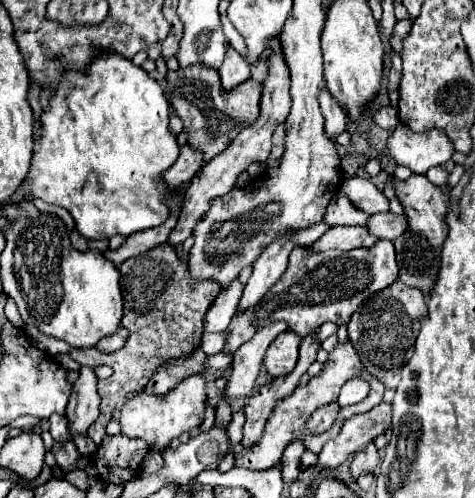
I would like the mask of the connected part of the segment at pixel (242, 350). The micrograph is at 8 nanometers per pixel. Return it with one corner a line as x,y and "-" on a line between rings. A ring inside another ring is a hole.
269,323
261,331
257,331
247,343
243,343
235,353
233,353
233,371
225,387
225,395
229,397
249,397
253,395
257,387
257,375
265,359
265,351
271,345
271,341
287,331
287,323

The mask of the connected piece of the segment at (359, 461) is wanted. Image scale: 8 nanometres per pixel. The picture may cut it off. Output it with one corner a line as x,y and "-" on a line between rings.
369,443
367,447
363,447
357,455
355,455
355,459
353,459
353,463
351,463
351,473
353,473
353,477
357,479
363,471
375,471
375,467
379,465
379,451
377,451
377,447
375,447
375,443

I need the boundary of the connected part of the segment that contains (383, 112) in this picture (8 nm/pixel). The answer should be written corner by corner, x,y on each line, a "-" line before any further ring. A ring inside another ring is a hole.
389,105
389,107
381,107
381,109
377,109
377,111
373,113
373,121
375,121
379,127
383,127
383,129
393,131
393,129
397,127
397,123
399,123
397,107

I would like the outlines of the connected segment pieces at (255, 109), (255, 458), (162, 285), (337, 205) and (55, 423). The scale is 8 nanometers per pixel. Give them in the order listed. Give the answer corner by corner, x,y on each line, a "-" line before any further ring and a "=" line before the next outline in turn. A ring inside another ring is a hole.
201,63
179,67
177,71
167,71
165,95
171,103
173,113
183,121
187,145
203,153
203,163
209,163
215,155
223,153
231,145
235,135
259,117
261,85
257,81
249,79
247,83
231,91
223,91
219,83
219,73
213,67
203,67
=
347,339
345,343
339,341
339,343
335,345
335,349
329,353
329,359
327,359
325,367
321,369
321,373
315,375
315,377
311,377
305,387
297,387
289,397
281,399
281,401
275,405
275,409
273,409
273,413
269,415
267,425
265,425
263,435
259,437
259,441
257,441
255,445
251,445
251,447
243,447
241,443
233,447
235,467
245,467
245,469
251,469
251,471
271,469
271,467
275,467
275,465
281,461
285,447
287,447
291,441
295,441
295,439
299,439
299,441
305,445
305,449
313,453
319,453
321,447
323,447
329,439
333,439
335,433
339,433
339,429
341,429
341,425
343,425
345,419
349,419
349,417
355,415
355,413
371,411
375,405
379,405
379,403
383,401
383,391
385,391
383,383
379,383
379,379
371,377
371,375
365,371
365,367
363,367
357,351
353,349
351,341
349,341
349,339
-
353,377
363,377
363,379
367,379
367,381
371,383
371,393
369,393
369,397
367,397
365,401
353,405
353,407
341,407
341,409
339,409
339,419
335,419
335,423
331,425
331,431
325,431
323,435
315,435
315,433
307,431
307,419
311,419
311,415
313,415
319,407
323,407
323,405
327,405
327,403
335,403
335,401
337,401
337,395
339,395
339,387
341,387
345,381
353,379
=
163,243
143,255
127,259
119,267
119,271
125,303
121,325
129,329
127,343
111,355
101,353
97,349
75,349
71,353
71,359
75,359
79,365
113,367
113,375
109,379
99,381
101,413
95,419
95,423
87,429
87,435
95,441
95,445
103,441
105,427
113,417
113,409
133,393
143,391
143,387
147,385
147,381
159,365
175,357
187,357
197,349
203,335
205,313
219,293
219,283
211,283
211,279
195,283
195,279
191,279
187,261
179,259
175,247
169,243
=
337,193
335,199
327,205
327,215
323,217
323,223
327,223
329,227
333,227
333,225
363,225
367,219
369,219
367,213
355,209
353,203
345,195
=
51,415
49,417
49,433
53,435
55,441
69,441
71,439
71,433
67,431
67,417
63,415

